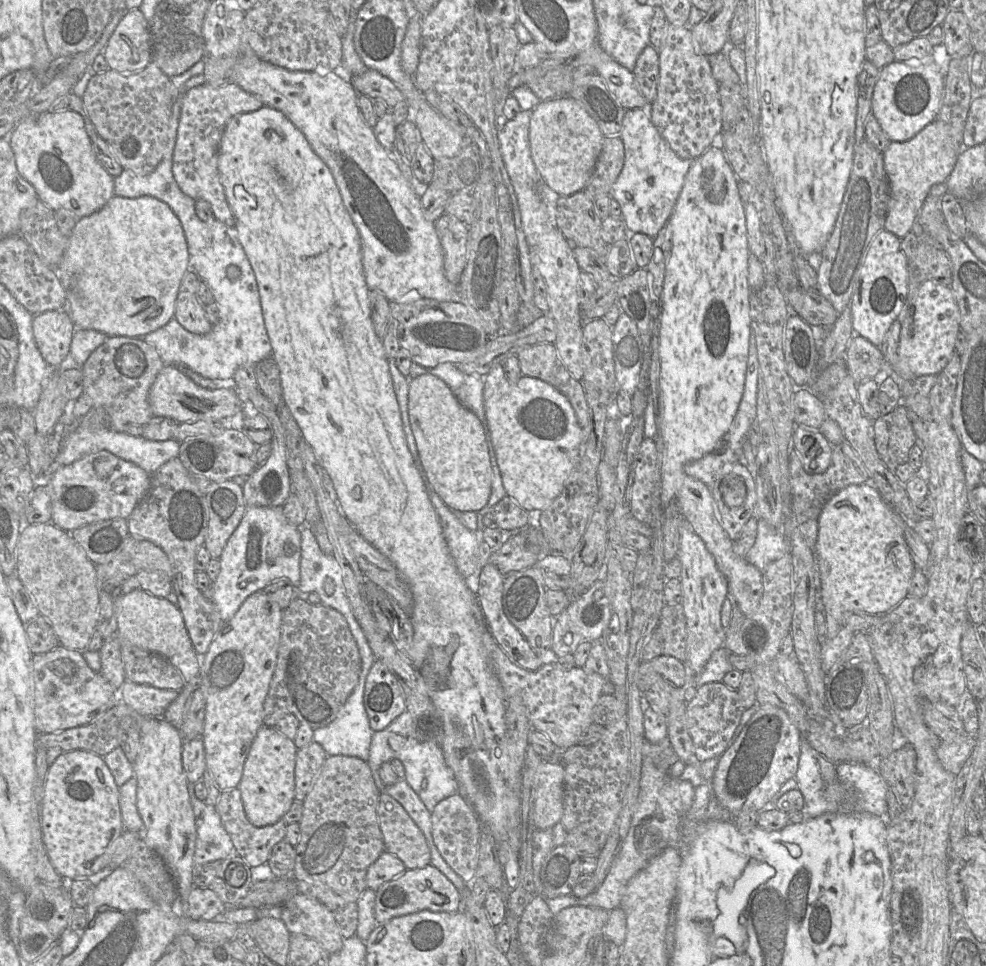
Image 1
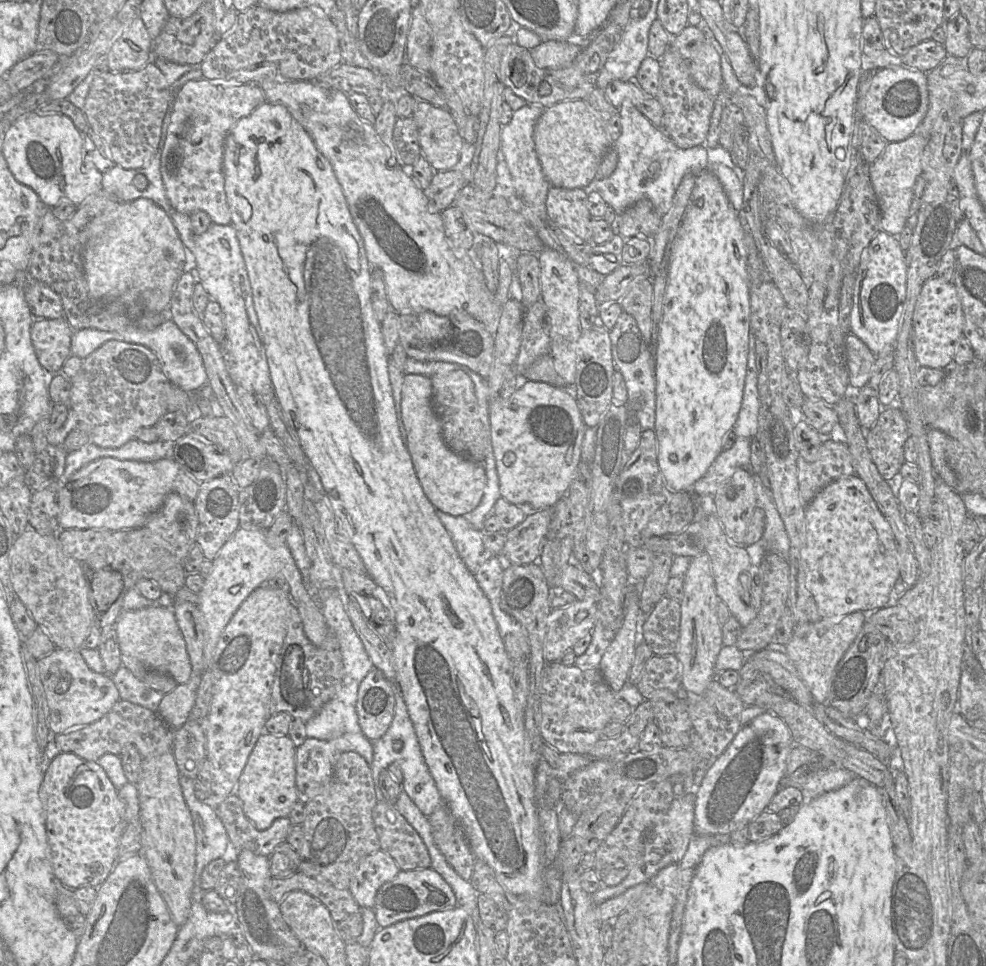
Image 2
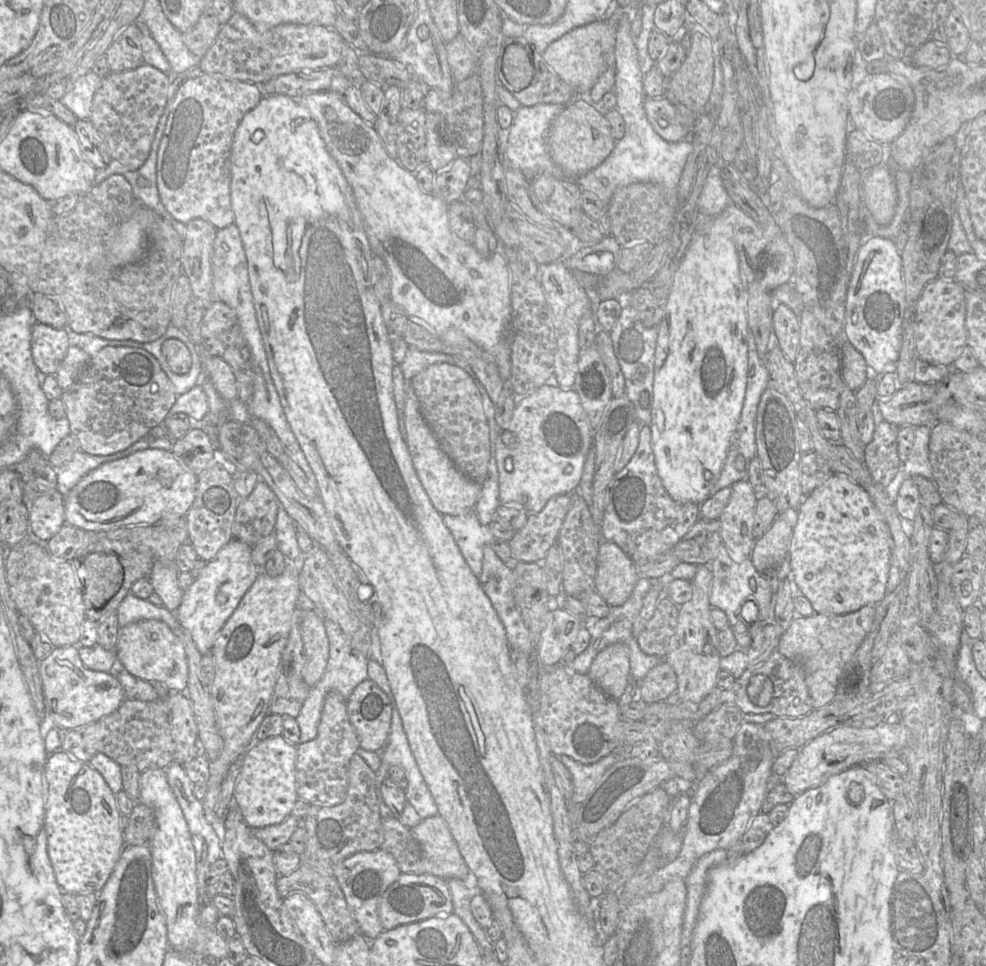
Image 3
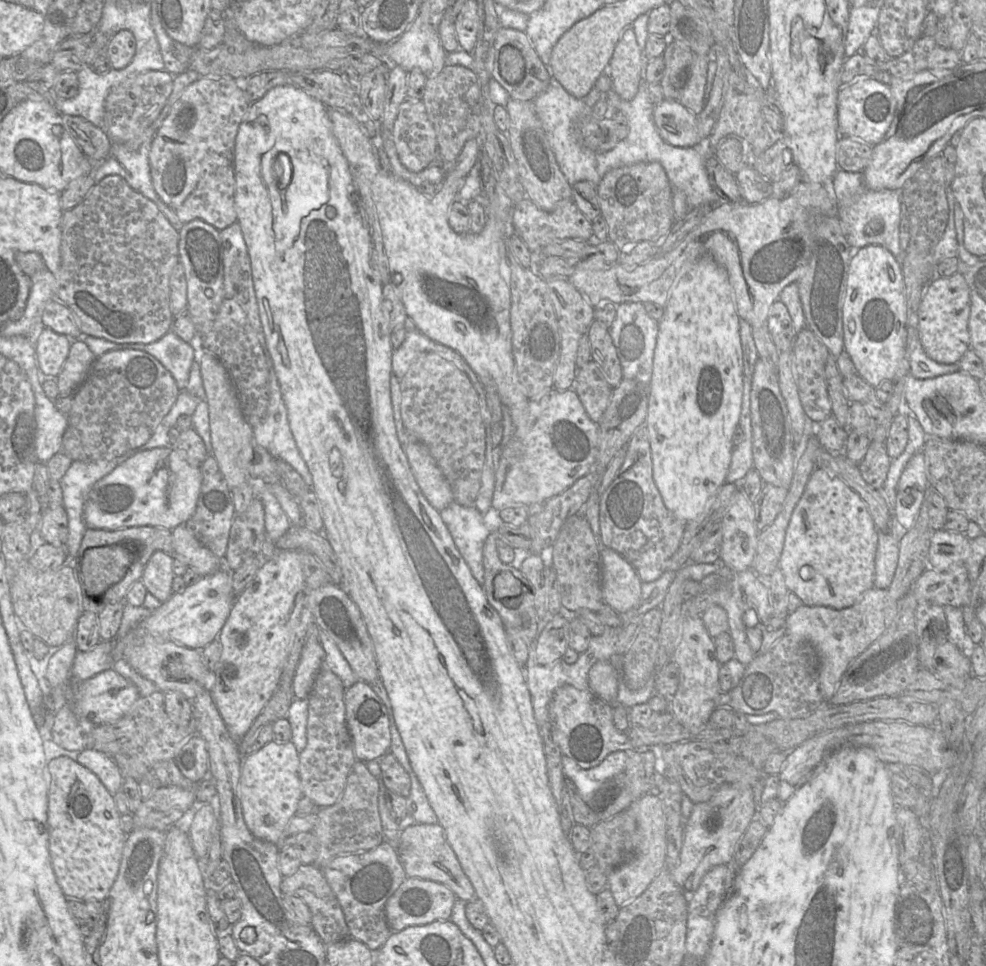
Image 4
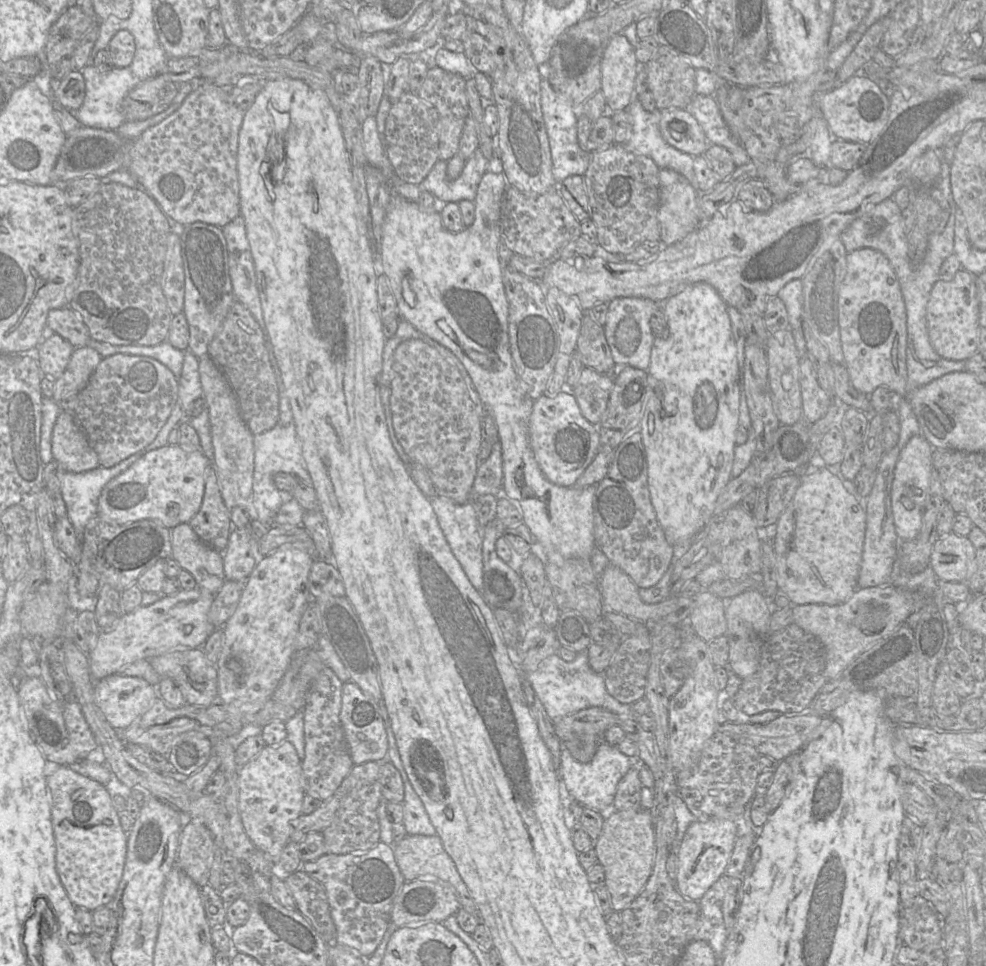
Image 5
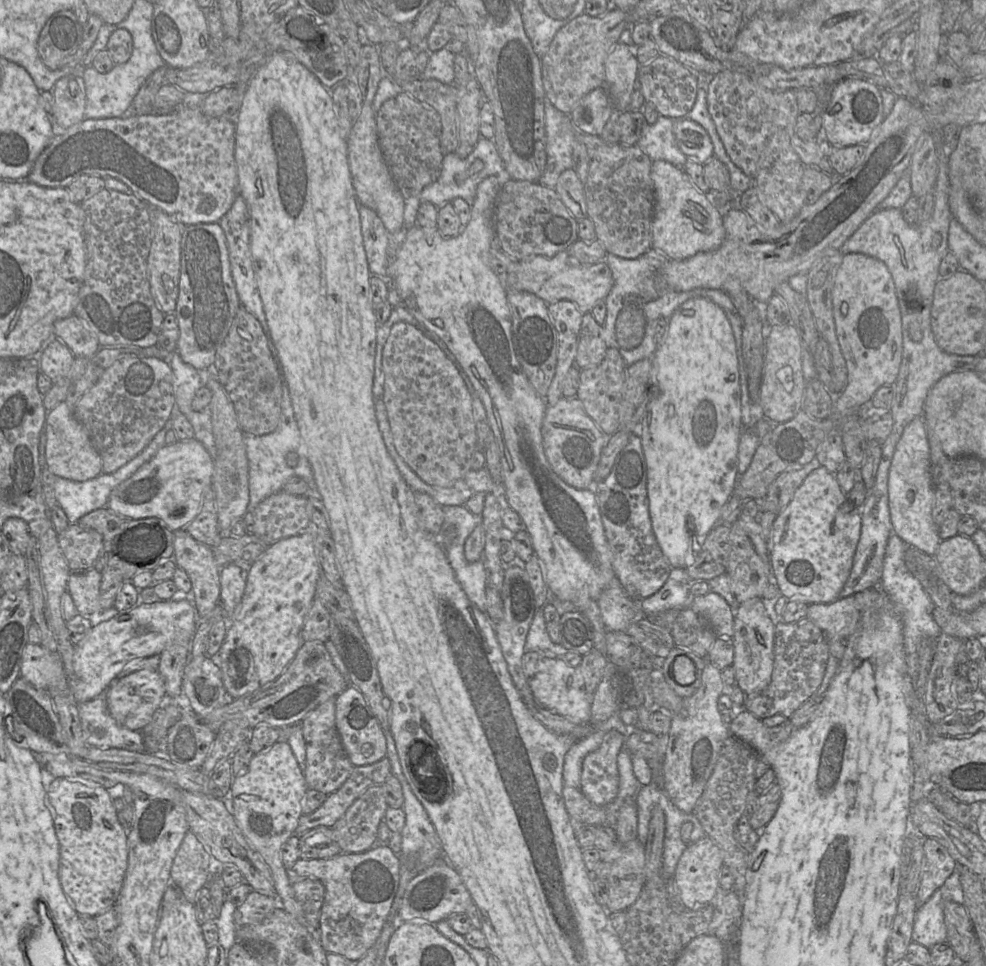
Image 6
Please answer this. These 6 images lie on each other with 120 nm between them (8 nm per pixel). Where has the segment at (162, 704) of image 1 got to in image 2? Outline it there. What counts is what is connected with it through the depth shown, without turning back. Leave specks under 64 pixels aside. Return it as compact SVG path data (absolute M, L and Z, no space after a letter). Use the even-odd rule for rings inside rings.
M123 665L111 677L120 700L128 701L158 713L160 701L166 694L157 692L147 686Z

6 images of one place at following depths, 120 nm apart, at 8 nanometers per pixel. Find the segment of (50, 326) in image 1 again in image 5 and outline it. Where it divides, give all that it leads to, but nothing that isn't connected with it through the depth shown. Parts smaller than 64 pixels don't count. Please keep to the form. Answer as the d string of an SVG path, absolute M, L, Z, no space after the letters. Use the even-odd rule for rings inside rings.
M48 332L38 349L38 364L43 376L57 379L66 370L74 347L59 334Z

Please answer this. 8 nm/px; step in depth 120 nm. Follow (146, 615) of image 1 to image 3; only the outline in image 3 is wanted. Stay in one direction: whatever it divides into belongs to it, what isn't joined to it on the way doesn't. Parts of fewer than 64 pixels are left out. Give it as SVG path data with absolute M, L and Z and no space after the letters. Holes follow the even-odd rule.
M140 620L121 627L116 655L134 677L147 682L161 682L171 693L187 691L188 662L184 644L165 622Z

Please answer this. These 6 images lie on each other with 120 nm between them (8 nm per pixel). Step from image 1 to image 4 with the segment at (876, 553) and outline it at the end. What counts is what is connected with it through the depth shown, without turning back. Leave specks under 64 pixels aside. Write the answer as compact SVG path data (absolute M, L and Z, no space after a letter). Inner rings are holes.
M815 468L797 503L787 527L781 569L786 586L807 606L825 606L836 610L854 605L873 588L878 529L866 503L841 478L821 468Z

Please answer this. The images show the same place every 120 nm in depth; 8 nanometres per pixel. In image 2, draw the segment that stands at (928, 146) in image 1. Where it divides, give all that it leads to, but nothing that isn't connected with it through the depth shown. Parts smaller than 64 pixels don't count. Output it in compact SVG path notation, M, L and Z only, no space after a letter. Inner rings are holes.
M913 133L904 140L889 142L879 158L869 165L869 177L880 210L880 229L892 236L898 236L906 226L914 184L922 173L921 159L928 139L929 136Z

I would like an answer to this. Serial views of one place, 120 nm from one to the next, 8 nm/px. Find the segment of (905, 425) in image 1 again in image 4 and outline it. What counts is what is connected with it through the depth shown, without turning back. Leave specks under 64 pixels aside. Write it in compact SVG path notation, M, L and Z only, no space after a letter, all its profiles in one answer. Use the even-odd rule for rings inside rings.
M871 441L867 453L859 463L863 479L874 489L881 489L892 459L887 453L886 442Z

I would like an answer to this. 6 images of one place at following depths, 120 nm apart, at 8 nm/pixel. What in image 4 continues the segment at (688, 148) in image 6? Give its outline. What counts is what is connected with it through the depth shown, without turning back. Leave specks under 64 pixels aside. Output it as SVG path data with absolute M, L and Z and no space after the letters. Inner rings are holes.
M663 99L653 108L653 120L661 138L675 147L700 147L696 115L679 101Z

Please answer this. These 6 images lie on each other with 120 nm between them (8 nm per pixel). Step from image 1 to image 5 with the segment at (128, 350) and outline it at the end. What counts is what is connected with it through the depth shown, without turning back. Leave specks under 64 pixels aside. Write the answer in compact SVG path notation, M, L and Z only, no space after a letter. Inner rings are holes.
M116 353L102 357L86 386L79 391L73 417L96 452L101 467L111 468L154 441L178 400L178 380L158 360Z

